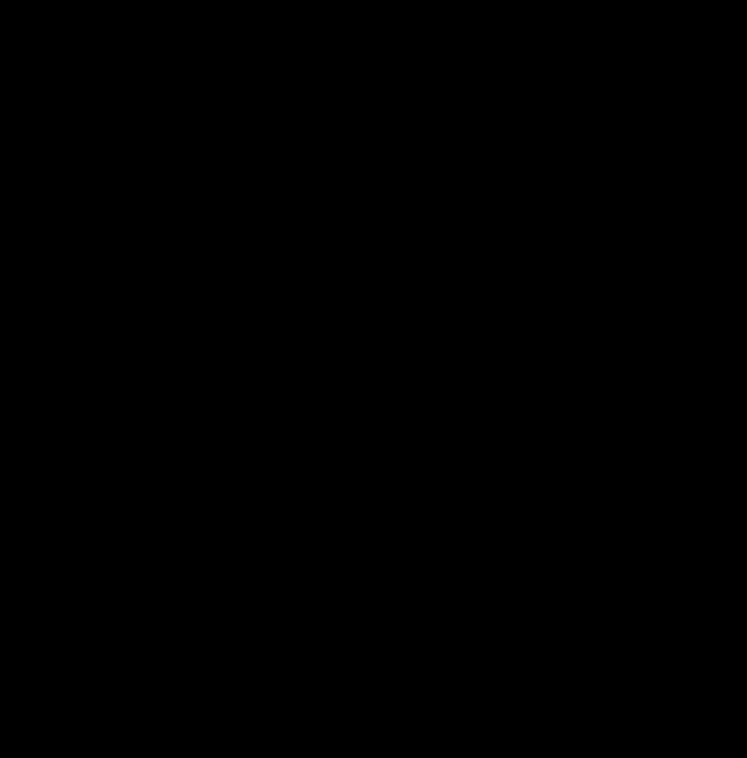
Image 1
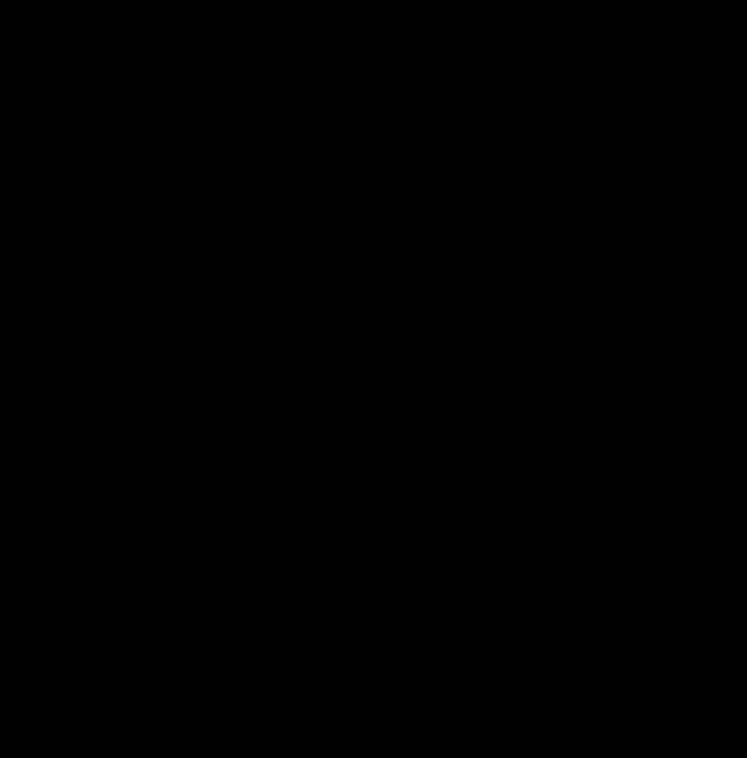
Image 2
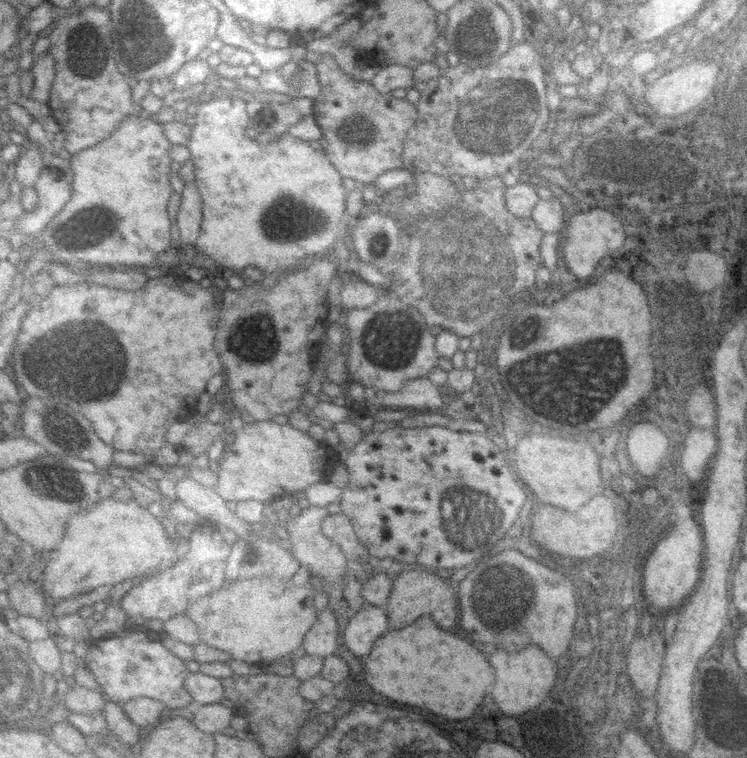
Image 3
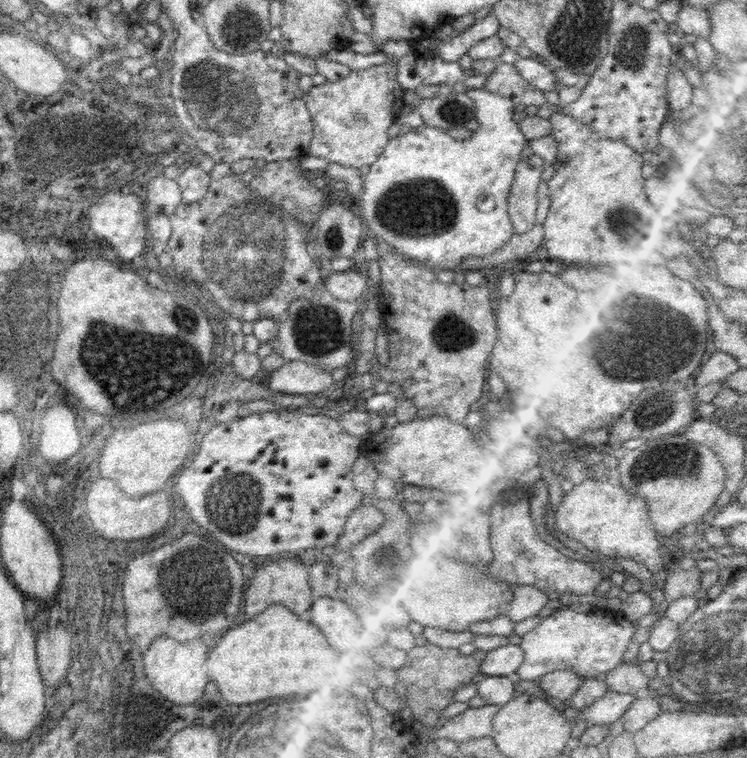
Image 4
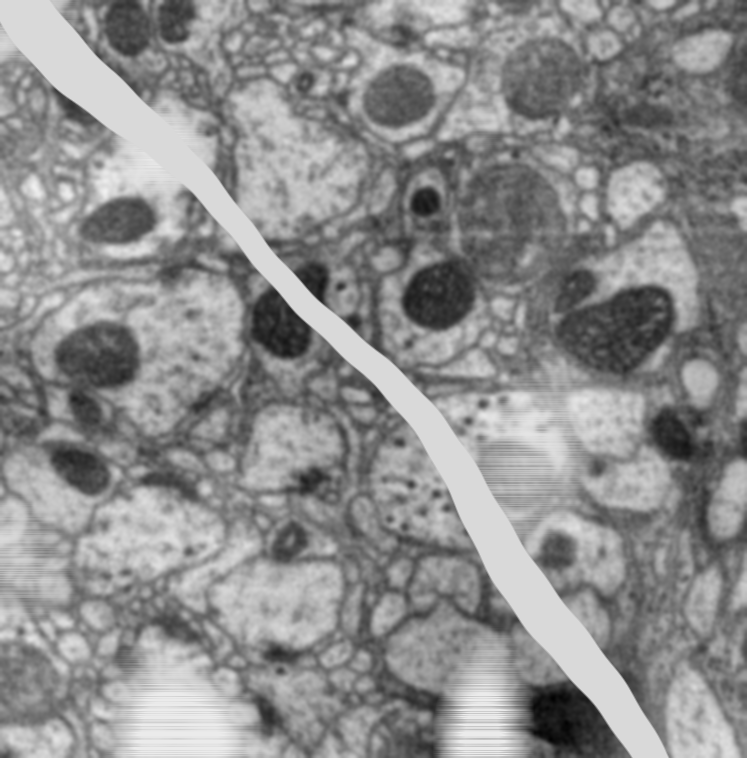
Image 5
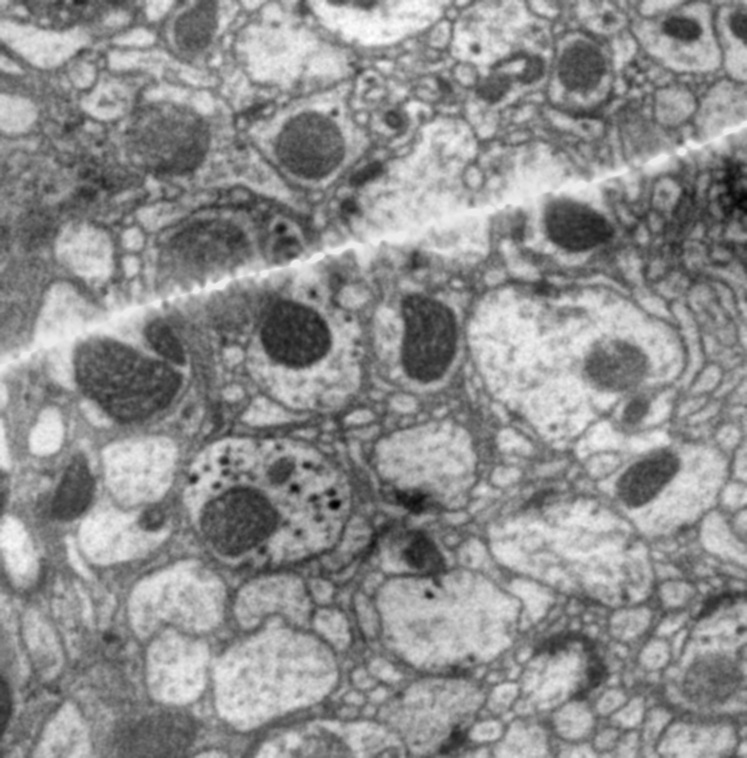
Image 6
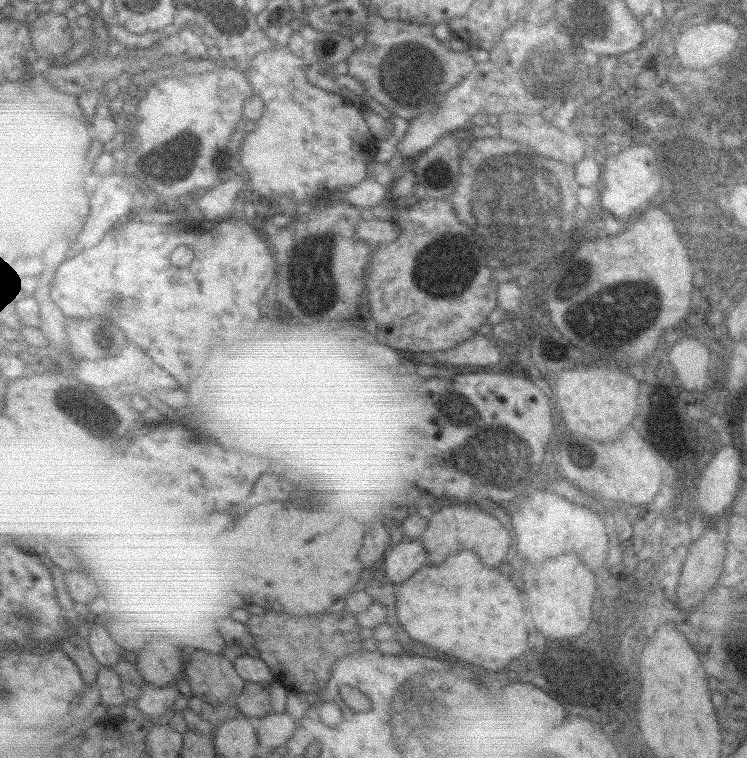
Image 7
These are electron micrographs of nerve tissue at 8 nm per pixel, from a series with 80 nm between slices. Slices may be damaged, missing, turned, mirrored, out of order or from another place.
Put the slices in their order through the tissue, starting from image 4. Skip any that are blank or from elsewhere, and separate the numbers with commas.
4, 3, 5, 6, 7

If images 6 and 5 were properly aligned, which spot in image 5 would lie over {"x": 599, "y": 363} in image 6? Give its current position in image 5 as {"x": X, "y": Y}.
{"x": 116, "y": 351}

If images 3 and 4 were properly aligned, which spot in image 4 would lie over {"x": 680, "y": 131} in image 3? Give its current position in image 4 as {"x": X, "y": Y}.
{"x": 35, "y": 108}

